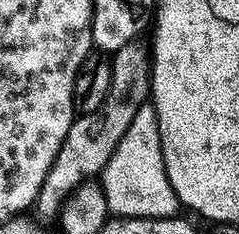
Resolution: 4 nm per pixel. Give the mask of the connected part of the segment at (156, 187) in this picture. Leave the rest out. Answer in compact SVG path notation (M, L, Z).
M128 128L120 135L114 149L107 155L107 162L101 169L102 176L101 193L112 215L120 218L170 218L178 211L175 209L180 209L181 203L163 172L160 159L153 153L152 139L150 142L139 130Z

